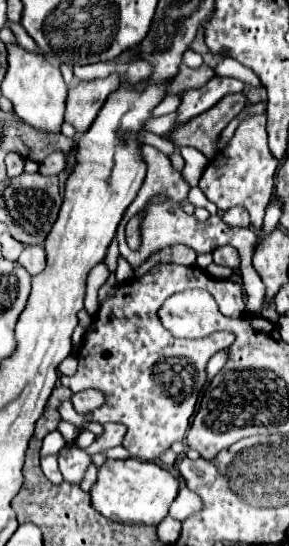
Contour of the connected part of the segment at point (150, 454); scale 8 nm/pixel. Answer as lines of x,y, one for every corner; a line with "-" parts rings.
159,262
145,276
121,282
117,292
101,302
97,318
93,314
93,326
87,330
77,352
77,374
61,376
61,384
73,394
93,388
105,396
105,402
89,414
79,414
73,408
73,402
67,400
59,406
63,420
73,422
77,428
89,418
101,424
125,424
127,436
123,448
139,460
157,460
173,442
185,438
199,392
205,386
207,360
235,342
235,336
229,332
215,332
199,340
179,340
161,326
157,310
163,300
187,288
207,290
219,304
219,310
227,316
241,316
245,310
239,282
209,278
207,272
197,266

